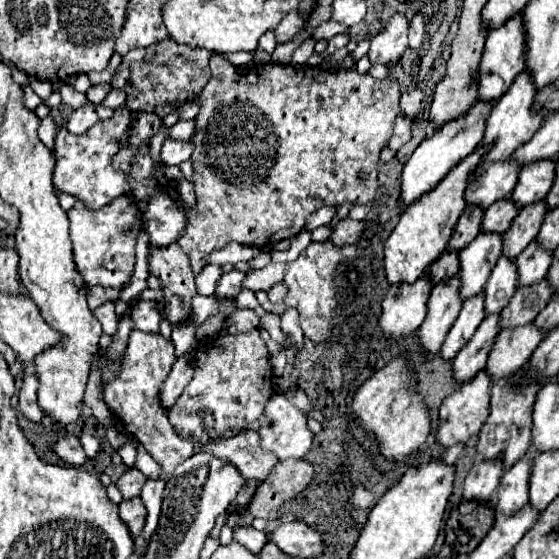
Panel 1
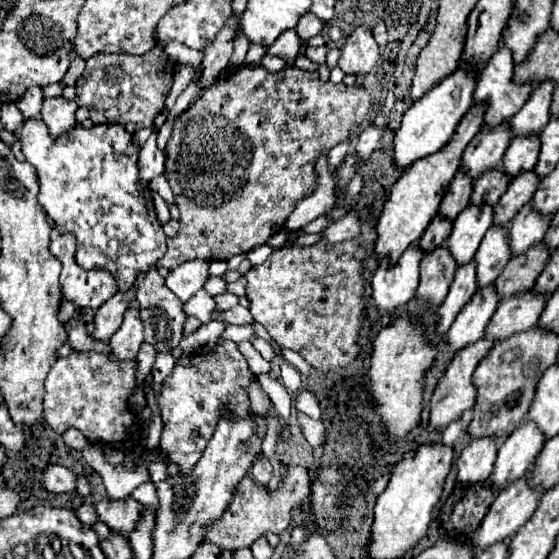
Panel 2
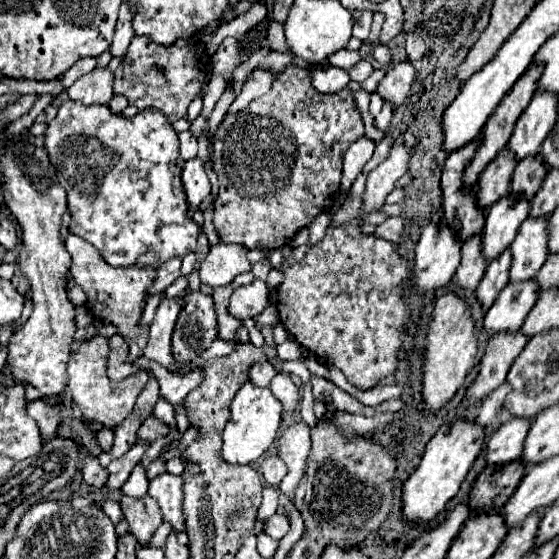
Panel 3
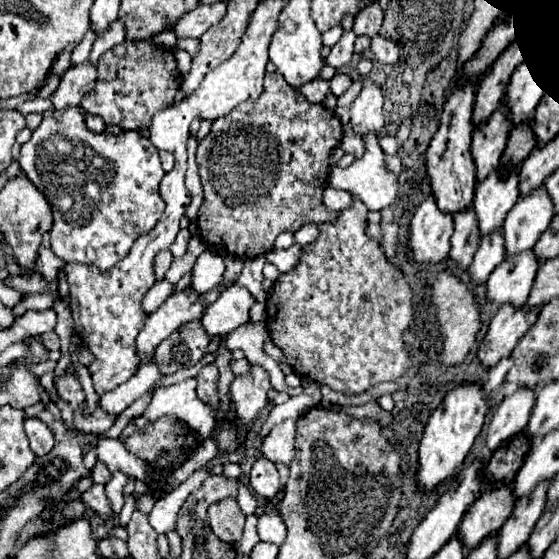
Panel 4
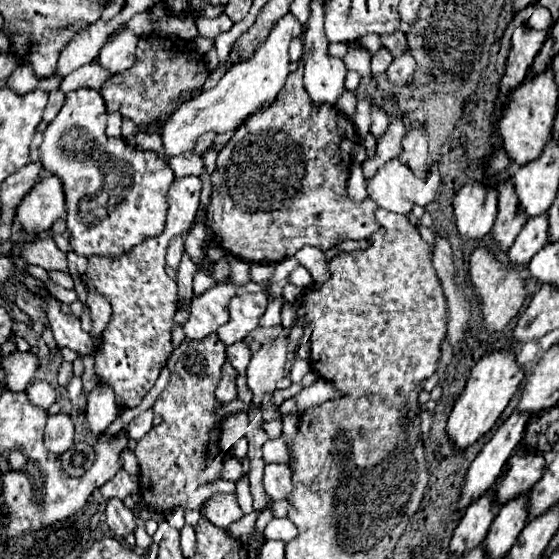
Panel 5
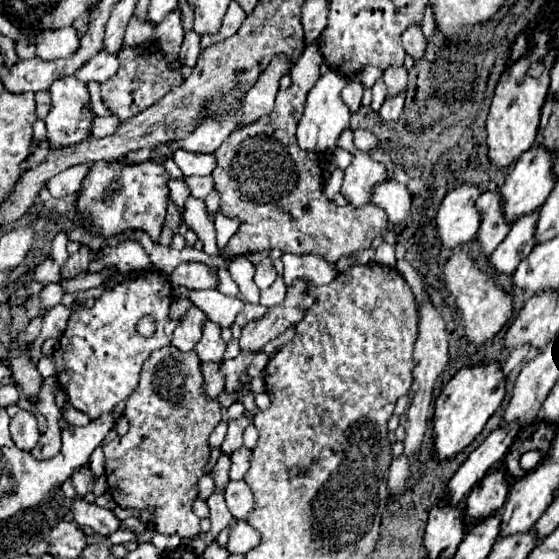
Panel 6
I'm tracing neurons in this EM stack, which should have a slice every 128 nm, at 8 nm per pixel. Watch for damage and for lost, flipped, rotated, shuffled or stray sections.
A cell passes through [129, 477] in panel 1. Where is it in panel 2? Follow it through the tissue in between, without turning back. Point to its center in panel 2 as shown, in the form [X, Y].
[122, 514]

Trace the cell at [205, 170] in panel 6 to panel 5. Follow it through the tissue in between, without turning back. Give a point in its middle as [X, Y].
[186, 164]

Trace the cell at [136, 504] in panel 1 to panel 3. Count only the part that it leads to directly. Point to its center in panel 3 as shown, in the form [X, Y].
[127, 551]

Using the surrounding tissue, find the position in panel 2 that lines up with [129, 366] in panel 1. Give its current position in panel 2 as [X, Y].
[103, 377]

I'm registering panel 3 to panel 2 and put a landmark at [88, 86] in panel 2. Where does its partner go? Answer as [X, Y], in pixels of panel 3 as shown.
[125, 72]

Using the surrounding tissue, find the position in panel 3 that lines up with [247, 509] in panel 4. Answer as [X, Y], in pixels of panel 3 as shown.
[256, 503]

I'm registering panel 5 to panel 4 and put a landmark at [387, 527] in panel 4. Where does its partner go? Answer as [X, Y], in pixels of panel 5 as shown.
[399, 523]

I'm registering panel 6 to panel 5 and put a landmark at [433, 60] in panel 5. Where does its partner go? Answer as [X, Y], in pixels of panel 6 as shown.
[428, 75]

